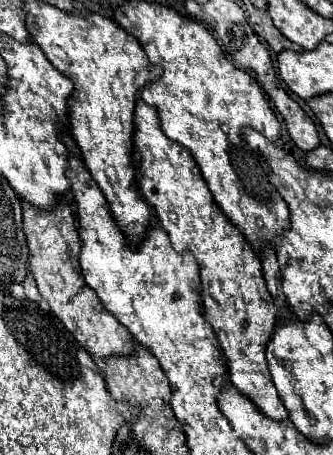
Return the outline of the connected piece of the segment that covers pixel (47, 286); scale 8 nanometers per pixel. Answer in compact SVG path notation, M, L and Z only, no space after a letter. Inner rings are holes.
M66 197L58 199L58 205L50 211L38 209L26 201L22 201L22 215L24 215L24 235L28 239L28 267L38 285L40 295L50 303L52 313L64 323L64 327L74 335L74 339L90 353L106 359L108 355L130 355L134 351L134 339L130 331L104 309L98 295L86 285L78 253L80 253L80 239L72 209Z

